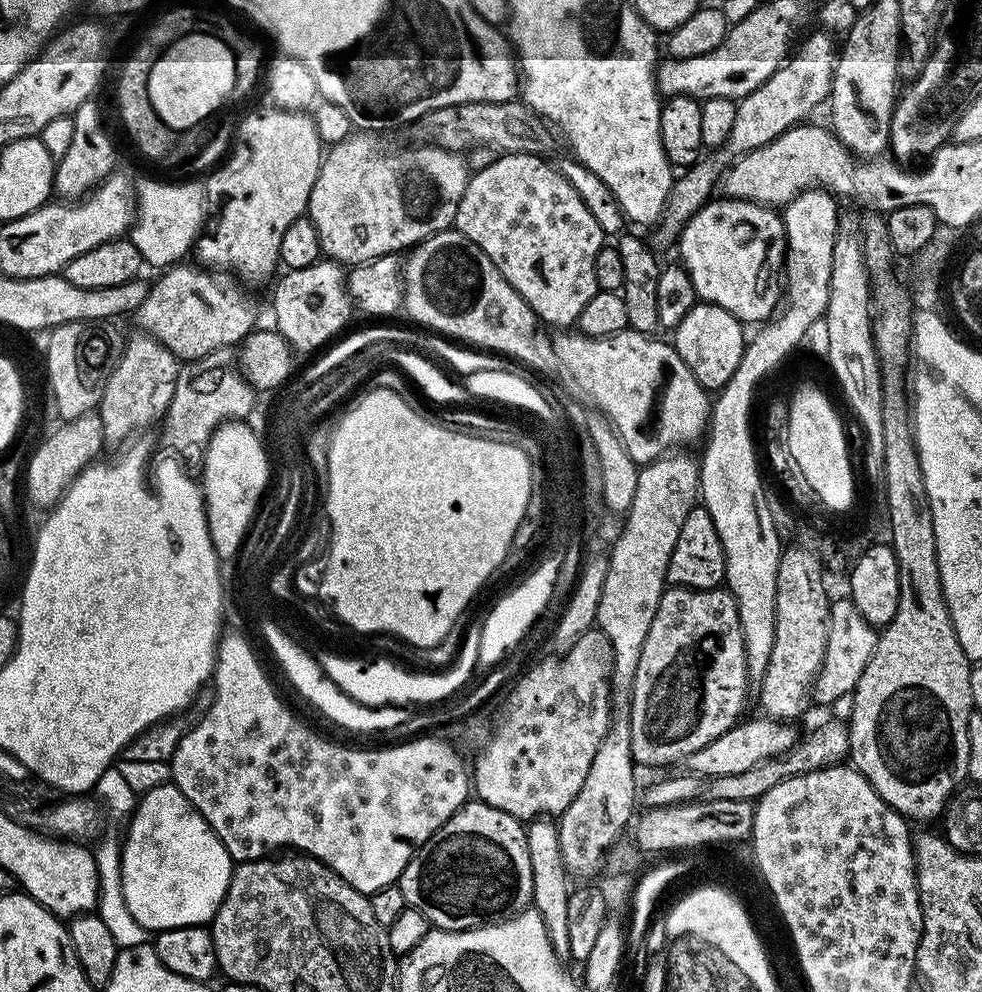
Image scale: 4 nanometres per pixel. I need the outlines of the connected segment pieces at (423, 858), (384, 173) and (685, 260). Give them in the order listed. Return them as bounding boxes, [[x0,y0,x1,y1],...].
[[398,798,534,932],[306,130,470,266],[678,198,786,326]]

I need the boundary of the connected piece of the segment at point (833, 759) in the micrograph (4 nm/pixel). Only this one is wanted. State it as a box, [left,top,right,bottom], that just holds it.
[710,719,848,802]

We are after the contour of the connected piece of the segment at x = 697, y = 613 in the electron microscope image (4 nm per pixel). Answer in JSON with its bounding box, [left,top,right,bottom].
[632,586,748,768]

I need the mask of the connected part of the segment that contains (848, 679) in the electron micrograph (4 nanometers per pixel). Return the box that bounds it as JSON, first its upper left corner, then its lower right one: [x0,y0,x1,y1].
[814,598,878,704]

